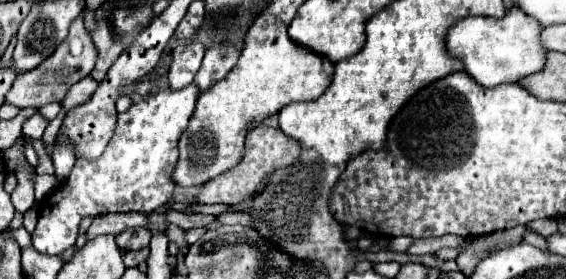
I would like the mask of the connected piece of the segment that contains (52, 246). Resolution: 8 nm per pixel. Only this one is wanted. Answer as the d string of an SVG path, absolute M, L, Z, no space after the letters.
M188 84L182 90L164 88L150 94L150 98L132 104L124 114L118 114L114 136L102 156L96 160L78 158L66 182L42 202L38 230L32 232L32 244L38 246L38 252L58 256L74 246L84 216L108 212L148 214L164 206L174 190L170 174L178 162L178 140L188 128L198 94L200 90L194 84Z

